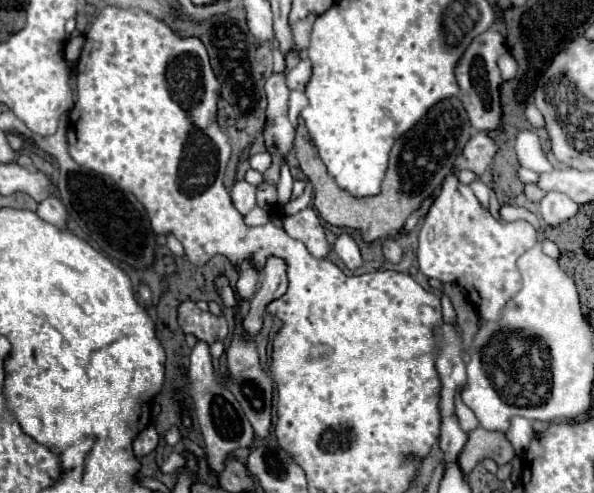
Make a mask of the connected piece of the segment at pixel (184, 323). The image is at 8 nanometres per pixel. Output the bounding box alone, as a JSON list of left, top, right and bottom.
[178,301,228,345]

